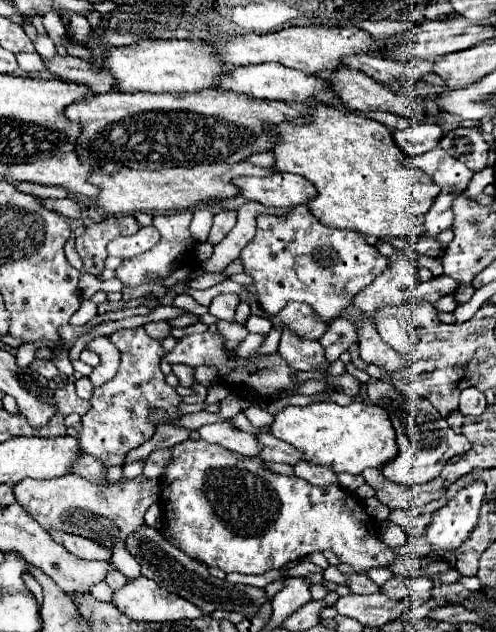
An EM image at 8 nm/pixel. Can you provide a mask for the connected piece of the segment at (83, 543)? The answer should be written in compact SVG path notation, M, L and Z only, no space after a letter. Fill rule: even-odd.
M48 530L48 534L54 538L54 542L62 544L66 550L70 550L78 558L84 558L84 560L110 560L112 550L102 548L100 544L96 544L88 538L74 536L74 534L60 532L60 530Z

